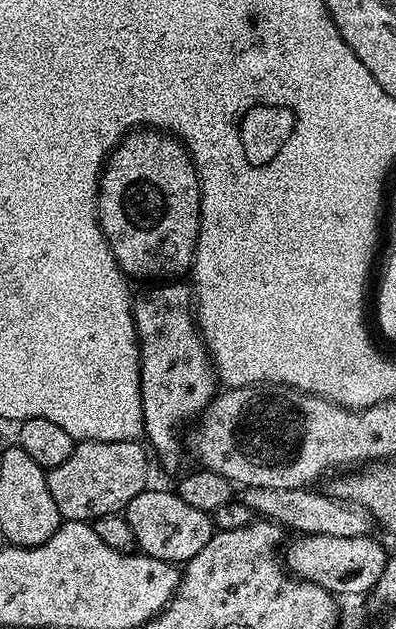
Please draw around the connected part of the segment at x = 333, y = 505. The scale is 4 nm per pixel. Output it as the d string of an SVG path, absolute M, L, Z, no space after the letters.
M244 487L241 488L240 491L240 502L244 505L248 505L250 509L254 511L255 516L264 518L264 519L271 519L273 523L279 523L283 529L287 529L289 532L298 531L294 533L301 533L302 535L327 535L328 537L360 537L361 535L369 535L372 531L372 520L370 514L363 509L363 507L358 506L356 503L347 503L345 499L337 499L336 496L325 493L323 491L314 491L318 489L311 489L310 487L297 487L296 489L260 489L259 487Z

